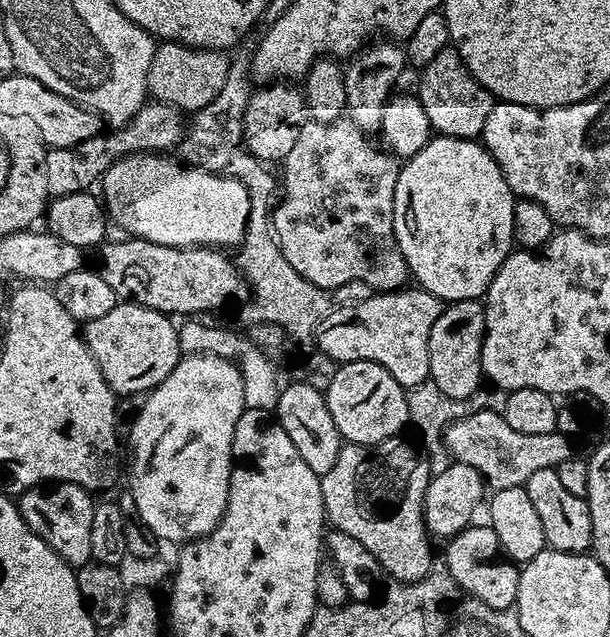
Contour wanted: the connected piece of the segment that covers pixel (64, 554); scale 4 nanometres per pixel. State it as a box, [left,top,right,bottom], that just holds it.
[18,481,96,567]

